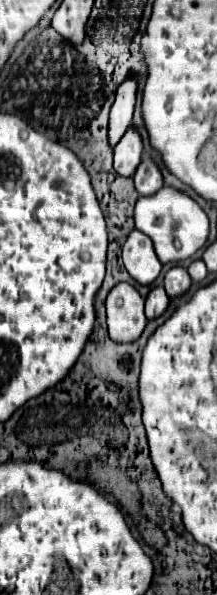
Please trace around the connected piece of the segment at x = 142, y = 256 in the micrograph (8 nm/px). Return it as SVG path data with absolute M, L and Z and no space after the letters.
M133 230L123 244L123 264L129 276L141 286L149 286L157 280L161 272L161 262L155 256L153 242L139 230Z

